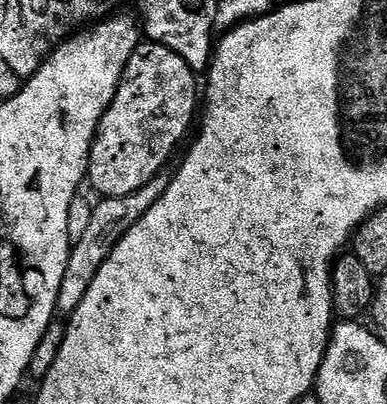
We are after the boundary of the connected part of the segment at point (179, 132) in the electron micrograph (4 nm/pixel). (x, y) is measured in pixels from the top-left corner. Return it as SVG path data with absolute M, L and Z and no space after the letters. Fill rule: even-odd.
M140 42L133 57L129 57L129 65L123 74L123 82L119 84L119 92L115 94L109 109L103 114L99 131L95 135L95 143L91 146L91 164L87 166L87 174L89 183L100 191L100 196L112 199L137 193L137 189L153 181L155 176L166 168L163 166L170 161L175 146L187 135L187 115L179 111L175 116L171 116L163 108L159 90L162 89L163 83L191 83L194 79L197 79L196 72L191 70L191 66L180 55L173 53L173 49L169 49L163 43Z

